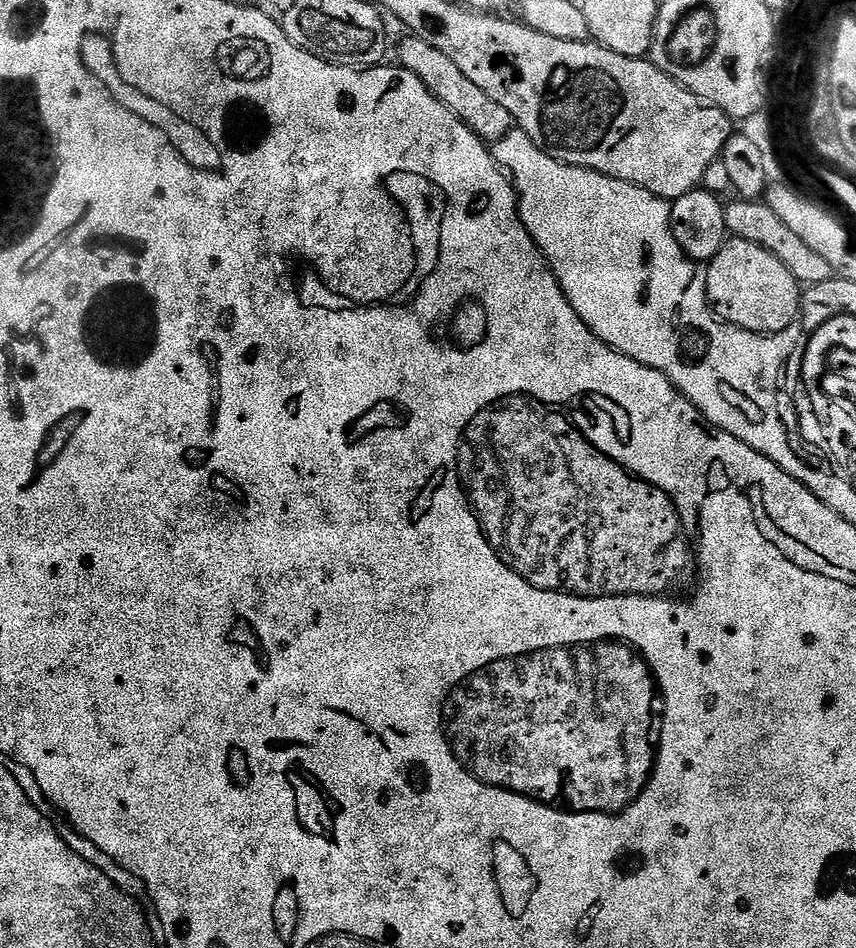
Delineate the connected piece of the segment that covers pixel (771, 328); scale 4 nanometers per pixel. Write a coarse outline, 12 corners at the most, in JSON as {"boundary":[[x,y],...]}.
{"boundary":[[729,238],[707,265],[726,324],[771,334],[802,285],[770,250]]}

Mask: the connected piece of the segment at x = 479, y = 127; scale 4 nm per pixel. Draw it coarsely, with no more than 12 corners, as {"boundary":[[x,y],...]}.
{"boundary":[[408,34],[399,67],[485,142],[514,131],[510,110],[442,50]]}

